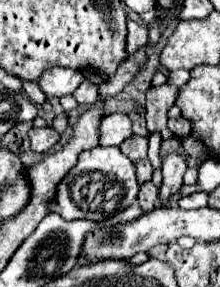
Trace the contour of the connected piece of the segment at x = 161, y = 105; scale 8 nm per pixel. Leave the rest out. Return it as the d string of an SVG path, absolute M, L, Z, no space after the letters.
M163 84L163 86L151 86L145 94L147 130L159 132L165 140L169 136L173 136L171 130L167 130L167 110L173 106L177 92L179 92L179 88L171 86L171 84Z

